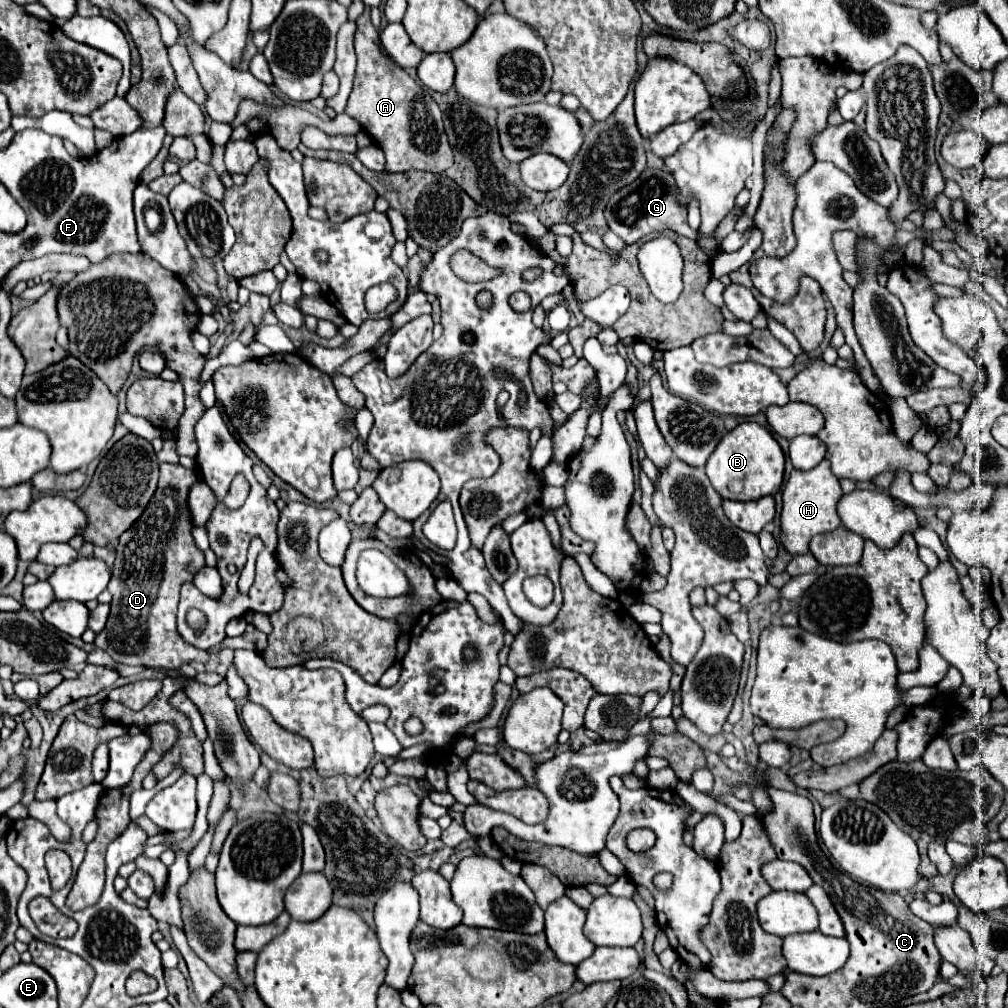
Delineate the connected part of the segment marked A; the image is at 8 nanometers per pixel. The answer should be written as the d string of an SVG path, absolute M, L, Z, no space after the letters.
M365 7L363 15L357 19L355 53L357 71L345 113L351 115L373 139L373 143L385 153L385 171L447 171L453 165L453 151L447 143L441 111L433 97L383 51L379 33L369 17L369 7Z

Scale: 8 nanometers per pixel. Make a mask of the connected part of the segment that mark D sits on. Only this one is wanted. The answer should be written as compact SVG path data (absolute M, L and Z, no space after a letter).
M161 463L159 465L159 485L155 495L151 497L147 509L143 515L119 537L117 543L117 557L113 567L113 577L107 585L107 589L113 595L111 601L111 613L107 619L105 629L95 637L95 645L105 649L109 657L115 663L121 665L143 665L143 667L161 667L161 669L179 669L187 665L189 661L207 663L209 653L201 651L189 643L185 643L175 625L177 615L177 603L179 603L179 587L185 581L191 581L197 569L205 565L203 551L197 549L193 537L191 537L191 515L187 509L187 491L197 481L197 473L193 469L185 469L181 465L173 463Z

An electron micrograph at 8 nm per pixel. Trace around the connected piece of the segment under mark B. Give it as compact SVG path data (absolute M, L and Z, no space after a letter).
M745 421L721 439L721 445L717 445L713 457L707 461L707 477L723 499L753 501L765 495L773 495L781 487L783 467L785 455L773 435L759 423Z

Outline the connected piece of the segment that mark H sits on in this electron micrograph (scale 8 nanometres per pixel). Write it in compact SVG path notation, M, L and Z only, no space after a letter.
M821 461L811 471L797 471L793 469L789 481L783 489L783 511L781 511L781 533L783 533L783 547L791 555L807 553L809 539L817 533L833 531L841 525L837 515L837 501L843 495L839 479L831 473L829 463Z

